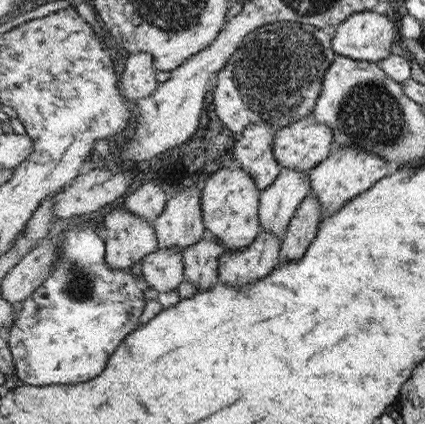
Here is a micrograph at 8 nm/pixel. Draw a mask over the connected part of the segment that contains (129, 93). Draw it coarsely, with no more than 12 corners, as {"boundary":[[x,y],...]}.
{"boundary":[[127,55],[121,91],[129,101],[157,89],[155,58]]}

